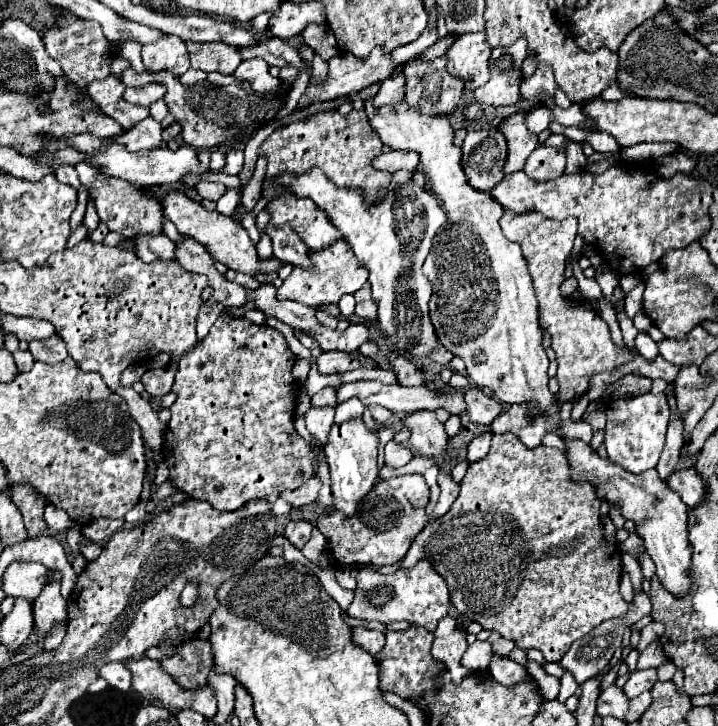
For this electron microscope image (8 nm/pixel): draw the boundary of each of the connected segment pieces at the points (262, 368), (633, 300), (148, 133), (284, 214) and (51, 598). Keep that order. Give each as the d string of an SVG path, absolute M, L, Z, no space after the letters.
M220 316L214 322L214 326L210 328L206 340L198 340L198 344L180 358L180 362L178 362L180 370L176 374L174 388L172 388L172 392L176 394L176 402L170 406L172 418L170 418L170 426L166 426L164 442L162 442L162 456L164 456L166 466L170 468L170 480L178 490L182 490L184 494L188 494L194 500L210 502L212 508L216 508L216 510L232 512L232 510L242 508L250 500L258 500L258 498L264 498L264 496L270 496L274 492L282 492L282 490L288 490L288 488L294 490L304 480L310 480L316 474L316 464L318 464L316 454L322 452L324 446L318 440L306 442L302 436L298 436L298 432L294 428L294 410L296 410L296 404L298 404L298 390L300 390L298 382L292 378L294 362L296 362L296 356L288 348L286 338L276 328L256 326L256 324L252 324L244 318L230 318L230 316Z
M640 282L632 292L626 294L624 298L624 308L626 308L626 314L630 318L634 318L634 314L638 314L642 310L642 294L644 294L644 284Z
M146 118L140 124L136 124L130 130L122 130L120 134L112 136L114 142L122 144L128 152L138 152L138 150L150 150L160 146L160 122L154 118Z
M280 192L268 204L266 210L272 212L270 222L274 226L290 224L300 234L302 242L314 252L338 240L338 228L334 228L326 212L314 206L314 202L308 198L298 198L290 192Z
M48 570L46 572L50 580L46 582L46 588L40 592L40 596L34 600L34 622L36 622L36 634L46 636L54 622L66 620L66 600L60 596L60 580L58 572Z

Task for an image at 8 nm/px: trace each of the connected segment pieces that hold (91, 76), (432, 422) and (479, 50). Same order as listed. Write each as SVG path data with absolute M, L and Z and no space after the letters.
M72 14L58 18L58 22L44 34L44 44L48 54L60 62L64 76L78 86L88 86L90 82L106 78L110 74L110 42L102 34L98 22L88 22Z
M430 410L406 412L404 424L412 430L408 446L418 456L436 456L448 448L448 434L444 432L444 424Z
M484 32L462 34L456 38L456 42L446 54L450 66L448 70L464 80L466 90L476 90L490 80L490 52L492 46L486 44Z

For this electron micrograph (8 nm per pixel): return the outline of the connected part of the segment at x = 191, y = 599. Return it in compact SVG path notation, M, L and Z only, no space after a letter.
M190 582L186 584L186 588L182 590L182 596L180 596L180 604L182 606L192 606L198 597L198 584L196 582Z

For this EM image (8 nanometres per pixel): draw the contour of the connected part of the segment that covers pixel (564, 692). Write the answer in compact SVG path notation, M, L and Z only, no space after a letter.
M564 672L564 676L560 678L562 682L562 688L560 688L560 694L558 694L557 700L560 702L566 702L578 688L578 682L574 680L574 676L570 676L570 672Z

